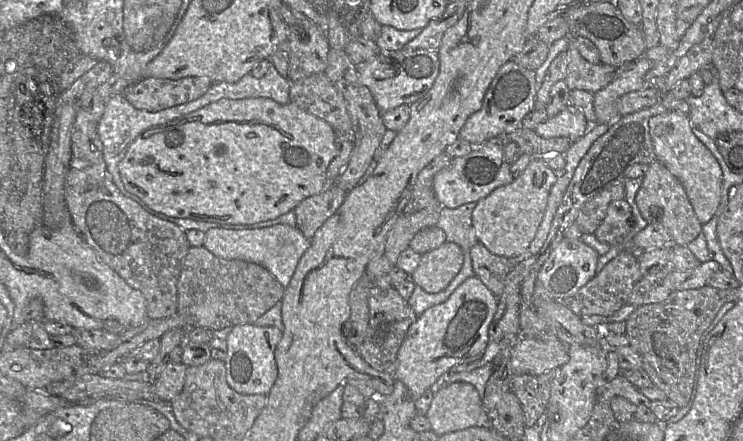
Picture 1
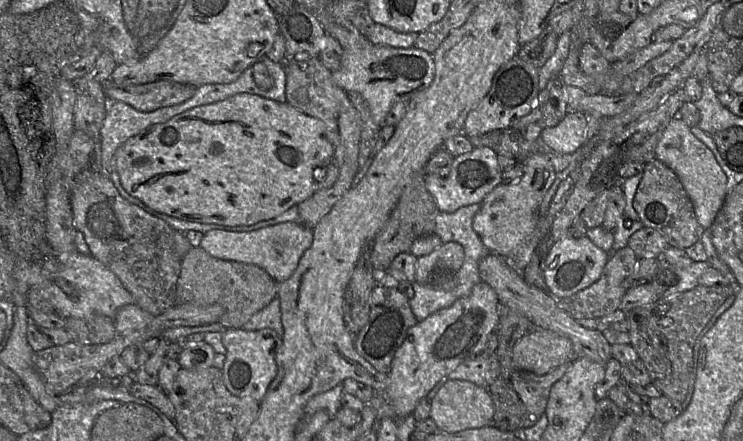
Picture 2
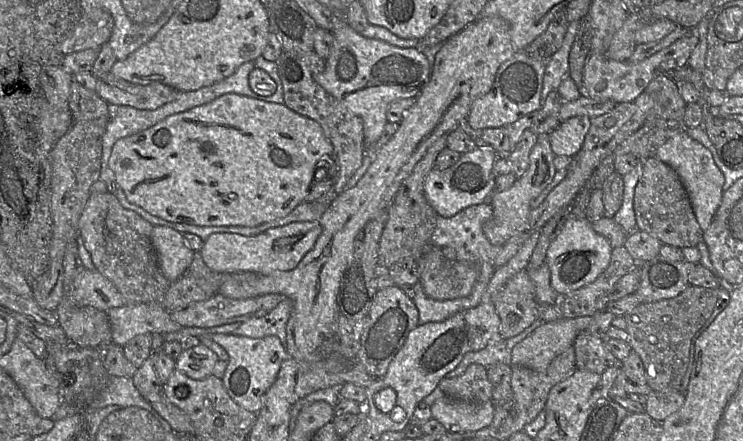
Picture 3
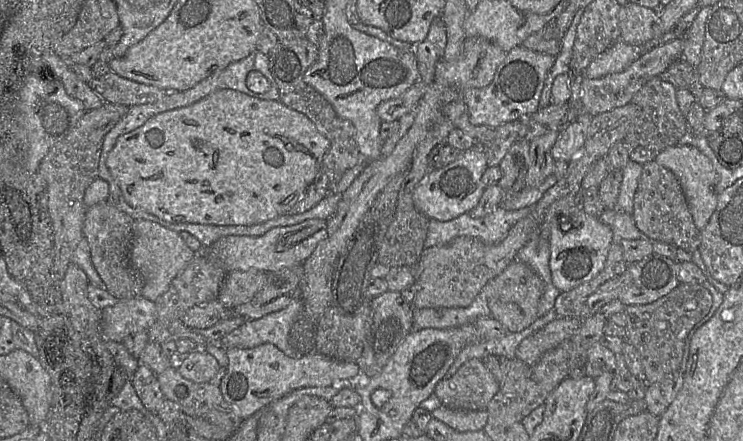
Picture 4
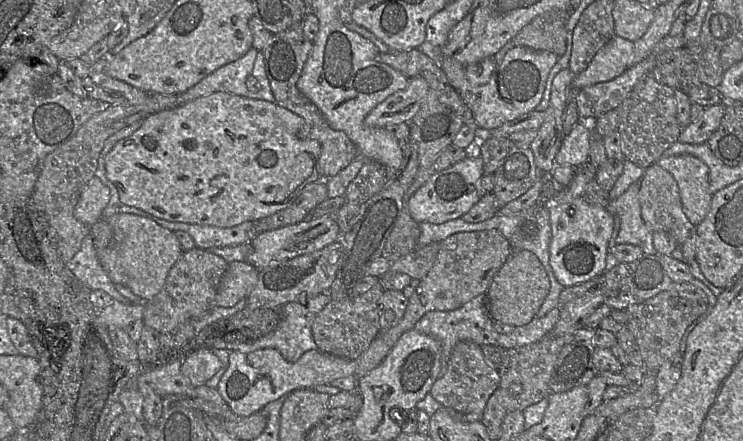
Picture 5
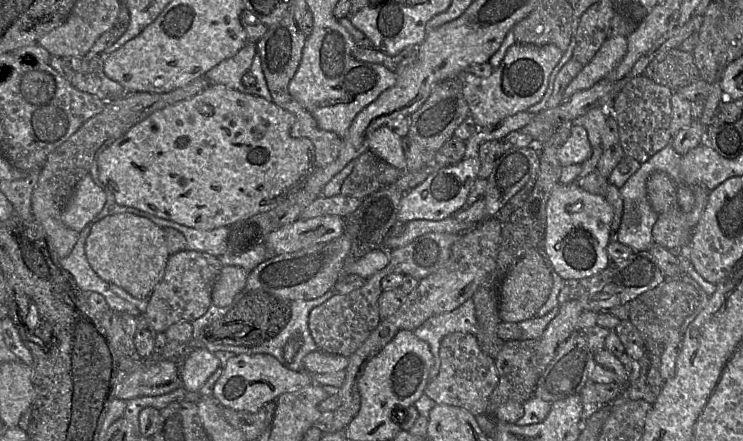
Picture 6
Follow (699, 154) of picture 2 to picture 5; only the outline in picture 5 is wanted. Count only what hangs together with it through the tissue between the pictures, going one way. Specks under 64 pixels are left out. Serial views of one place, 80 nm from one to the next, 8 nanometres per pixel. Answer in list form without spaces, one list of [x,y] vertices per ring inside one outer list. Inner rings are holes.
[[[689,154],[661,156],[656,163],[675,178],[688,219],[695,226],[700,224],[710,210],[713,196],[710,191],[708,166]]]

